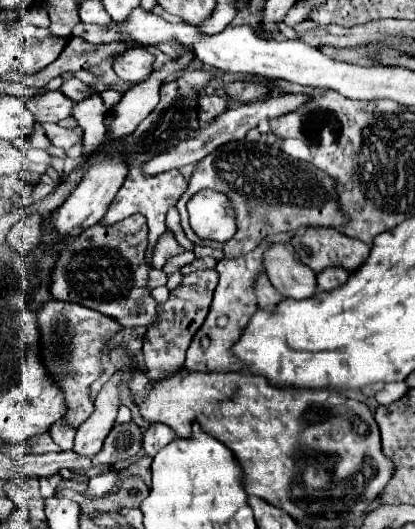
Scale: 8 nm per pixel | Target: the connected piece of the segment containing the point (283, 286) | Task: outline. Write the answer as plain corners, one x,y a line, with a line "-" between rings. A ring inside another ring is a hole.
263,241
263,243
267,243
267,249
263,253
265,273
271,279
273,287
283,297
305,299
317,293
315,273
307,265
295,261
293,251
285,243
277,241

